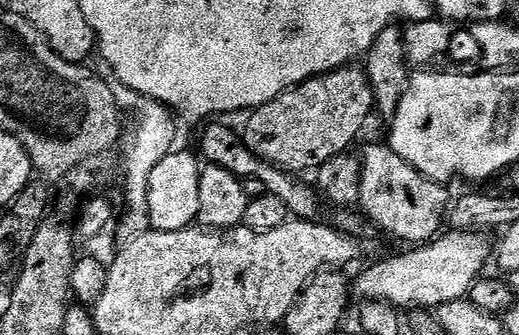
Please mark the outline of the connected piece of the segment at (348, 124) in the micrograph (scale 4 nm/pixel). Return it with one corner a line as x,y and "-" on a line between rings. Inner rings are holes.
366,67
334,68
324,76
315,76
312,80
306,80
288,91
283,91
277,98
254,109
246,117
248,120
244,132
241,132
241,140
261,159
277,165
283,171
292,174
303,174
299,172
307,171
310,173
329,162
329,158
337,158
337,154
348,151
352,147
351,143
362,134
367,119
371,114
373,116
375,111
373,86
367,77

